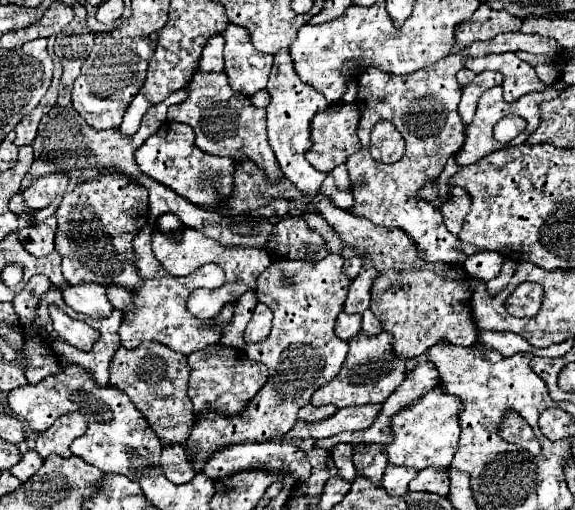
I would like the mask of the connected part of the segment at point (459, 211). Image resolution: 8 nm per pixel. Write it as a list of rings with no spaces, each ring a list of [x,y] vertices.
[[[456,187],[456,191],[452,191],[452,201],[440,207],[440,213],[444,217],[444,225],[454,235],[460,233],[464,217],[468,211],[470,211],[470,195],[466,195],[466,191],[460,187]]]

